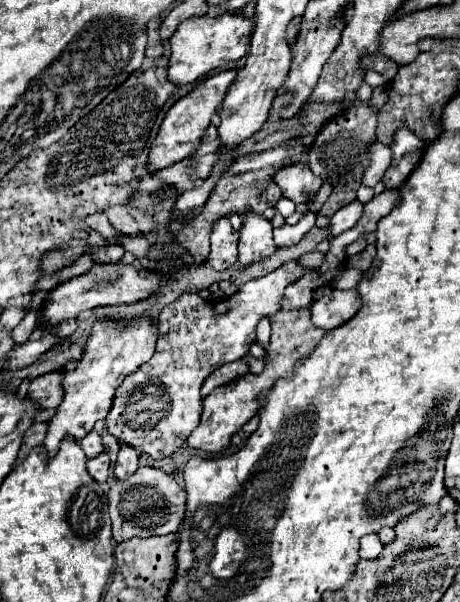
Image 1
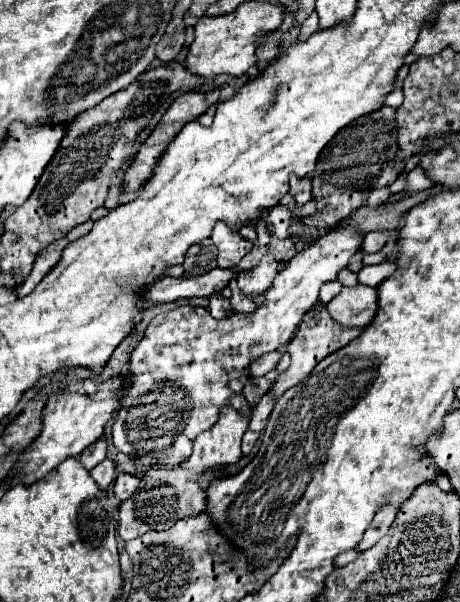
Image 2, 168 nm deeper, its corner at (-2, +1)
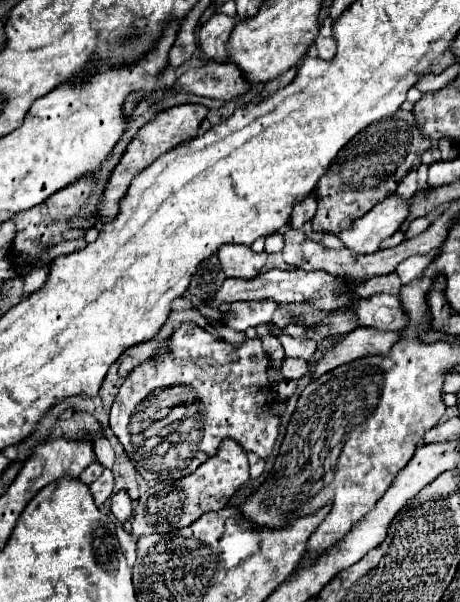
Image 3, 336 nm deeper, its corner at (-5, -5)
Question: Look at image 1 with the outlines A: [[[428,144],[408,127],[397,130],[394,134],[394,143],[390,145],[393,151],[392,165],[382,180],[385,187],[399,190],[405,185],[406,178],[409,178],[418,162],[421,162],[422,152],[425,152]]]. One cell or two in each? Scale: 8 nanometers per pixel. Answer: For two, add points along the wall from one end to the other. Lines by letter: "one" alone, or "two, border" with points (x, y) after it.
A: one

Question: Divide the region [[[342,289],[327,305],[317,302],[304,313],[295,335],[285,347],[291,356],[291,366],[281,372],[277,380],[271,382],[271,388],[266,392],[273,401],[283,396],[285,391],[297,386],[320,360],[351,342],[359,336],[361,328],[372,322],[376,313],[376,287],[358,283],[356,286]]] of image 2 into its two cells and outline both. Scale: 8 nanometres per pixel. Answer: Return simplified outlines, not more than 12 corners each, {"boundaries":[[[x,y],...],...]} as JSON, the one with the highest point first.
{"boundaries":[[[344,287],[325,308],[336,323],[363,328],[376,313],[376,287]],[[323,304],[304,313],[285,347],[291,366],[271,382],[273,401],[320,360],[359,336]]]}

